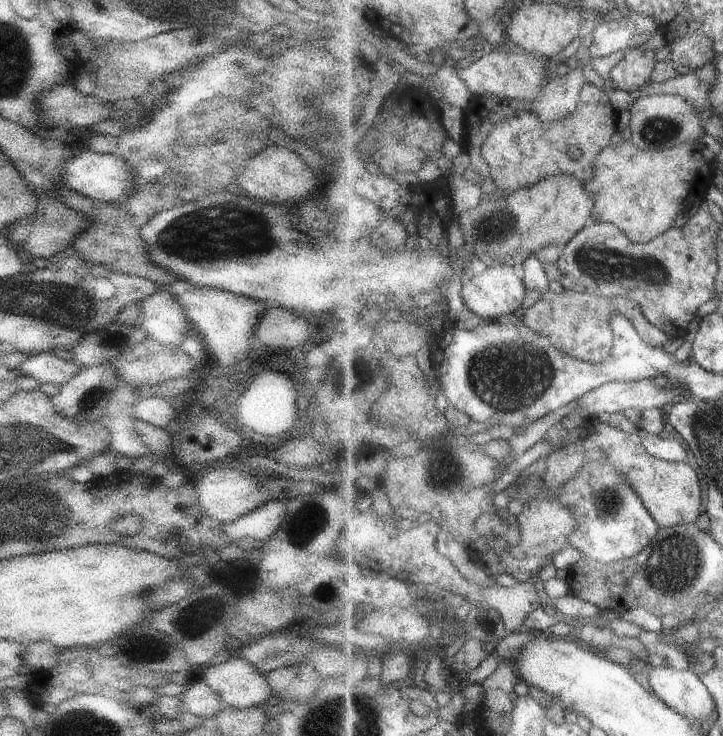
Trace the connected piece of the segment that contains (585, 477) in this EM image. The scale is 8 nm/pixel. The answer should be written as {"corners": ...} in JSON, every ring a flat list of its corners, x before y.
{"corners":[[590,462,586,468,582,468,580,475,568,484,554,500,560,500,562,504,568,505,573,512,578,512,578,532,570,536,571,544,574,548,582,550,586,557,590,557,605,563,615,563,623,560,633,559,641,552,648,550,650,544,657,538,661,531,661,524,652,516,649,508,642,502,642,497,626,482,626,474,614,464,604,464,604,462]]}

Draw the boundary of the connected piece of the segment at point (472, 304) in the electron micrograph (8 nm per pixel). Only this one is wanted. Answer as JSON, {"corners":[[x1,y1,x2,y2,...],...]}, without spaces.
{"corners":[[496,263,487,268,482,274,475,275,473,279,464,283,462,296,466,306,484,319,497,319,506,314,521,314,524,298,528,294,525,279,514,271,511,264]]}

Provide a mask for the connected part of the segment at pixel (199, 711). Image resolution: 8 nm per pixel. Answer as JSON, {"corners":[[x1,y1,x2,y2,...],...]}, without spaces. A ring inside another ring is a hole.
{"corners":[[202,680,189,685,185,695,180,699,183,711,204,719,215,718,224,708,222,699]]}

